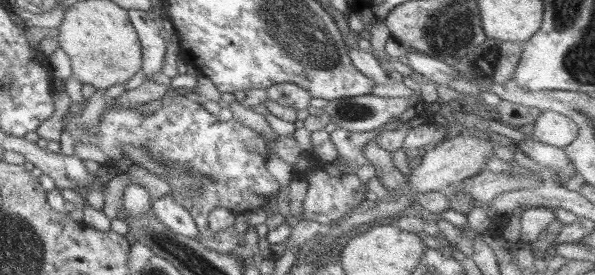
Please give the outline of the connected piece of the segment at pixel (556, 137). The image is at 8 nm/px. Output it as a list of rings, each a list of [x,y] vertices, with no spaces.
[[[540,111],[527,132],[532,141],[564,148],[576,139],[577,127],[573,121],[557,112]]]

